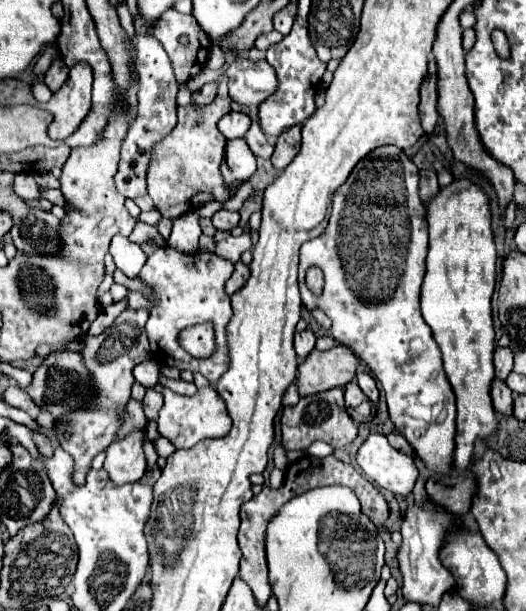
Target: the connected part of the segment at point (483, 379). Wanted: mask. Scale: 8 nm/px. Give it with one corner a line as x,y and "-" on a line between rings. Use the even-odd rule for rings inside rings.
458,179
456,183
440,189
440,193
430,201
428,205
428,227
430,227
430,249
428,249
428,271
422,285
422,315
426,323
430,325
436,343
440,345
442,359
444,359
444,371
446,377
456,393
456,449
454,449
454,469
466,469
470,465
474,443
476,439
490,437
498,427
498,417
492,407
490,399
490,385
494,381
494,363
492,355
496,349
494,343
494,327
492,327
492,307
490,299
496,285
496,249
494,249
494,237
490,229
490,207
486,193
472,185
468,179

